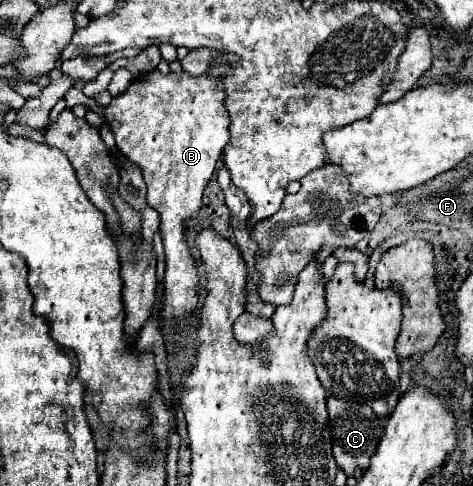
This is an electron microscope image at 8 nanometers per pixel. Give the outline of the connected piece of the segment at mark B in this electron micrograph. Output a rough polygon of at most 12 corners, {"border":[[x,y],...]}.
{"border":[[136,77],[104,117],[166,253],[160,321],[198,305],[186,221],[228,135],[222,81]]}

